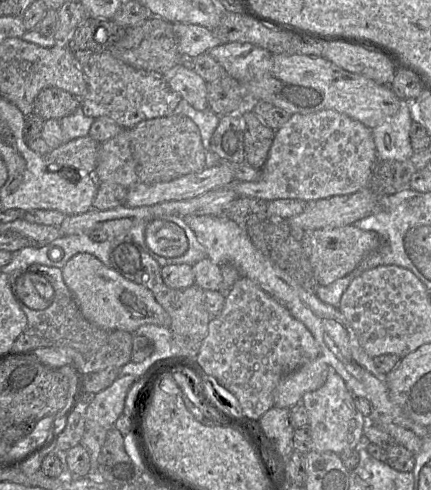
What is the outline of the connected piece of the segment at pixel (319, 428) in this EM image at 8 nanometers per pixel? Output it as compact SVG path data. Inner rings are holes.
M330 368L325 383L317 390L306 393L301 402L308 412L313 451L331 451L336 454L345 450L360 451L365 442L363 431L367 419L357 409L354 395L334 369Z

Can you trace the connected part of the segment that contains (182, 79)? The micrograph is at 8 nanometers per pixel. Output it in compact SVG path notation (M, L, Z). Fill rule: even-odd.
M188 60L175 67L166 77L171 89L199 111L209 109L207 99L208 83L188 64Z

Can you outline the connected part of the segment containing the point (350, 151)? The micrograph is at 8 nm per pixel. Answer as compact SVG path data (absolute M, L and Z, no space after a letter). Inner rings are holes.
M326 109L310 114L292 114L289 120L275 131L267 160L256 180L233 182L239 197L319 200L336 195L352 194L368 186L372 169L378 160L372 130L358 120L336 110Z

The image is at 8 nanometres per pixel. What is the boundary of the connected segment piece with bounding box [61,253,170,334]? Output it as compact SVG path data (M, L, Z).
M77 253L67 261L61 271L64 283L72 293L81 314L98 328L123 330L133 334L146 324L169 327L169 315L148 288L127 280L95 256Z

